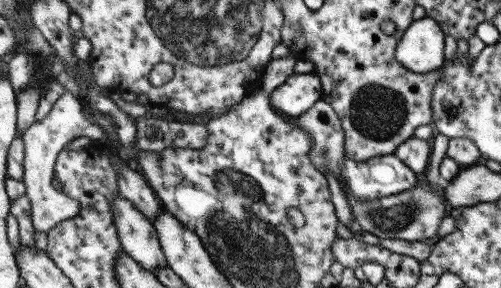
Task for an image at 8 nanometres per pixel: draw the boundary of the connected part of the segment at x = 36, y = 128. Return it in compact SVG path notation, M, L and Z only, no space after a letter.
M64 89L63 94L50 107L51 110L41 118L30 124L21 136L23 143L23 186L24 194L31 206L31 224L35 231L43 231L47 234L58 222L67 220L77 214L80 203L71 200L68 196L61 194L51 186L54 165L57 155L66 144L77 137L87 137L93 141L104 138L102 128L85 120L81 112L81 104L77 98Z

